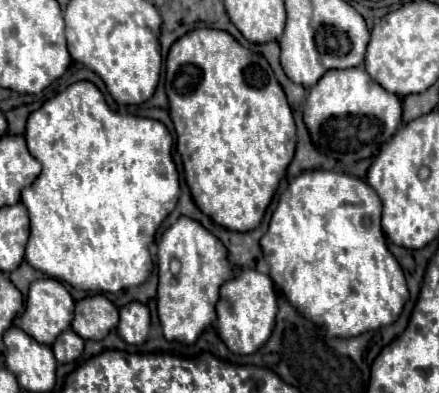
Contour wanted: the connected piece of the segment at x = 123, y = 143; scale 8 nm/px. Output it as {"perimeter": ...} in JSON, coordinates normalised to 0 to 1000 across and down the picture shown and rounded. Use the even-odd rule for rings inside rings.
{"perimeter":[[[187,204],[187,209],[155,219],[146,234],[137,234],[118,254],[100,260],[87,280],[77,280],[64,295],[55,351],[64,361],[64,382],[73,387],[73,397],[82,397],[96,417],[91,448],[64,478],[50,483],[50,514],[68,545],[68,611],[59,621],[59,667],[68,677],[77,677],[82,687],[109,697],[114,707],[128,707],[137,718],[155,718],[173,738],[196,738],[196,743],[269,743],[278,733],[296,733],[305,723],[328,718],[346,687],[342,626],[351,616],[355,585],[364,580],[369,560],[396,534],[401,509],[405,509],[405,489],[410,489],[405,438],[401,438],[401,422],[387,402],[392,346],[387,346],[383,326],[364,305],[323,300],[323,295],[287,295],[287,290],[260,285],[246,270],[237,239],[223,229],[223,219],[200,209],[200,204]]]}

